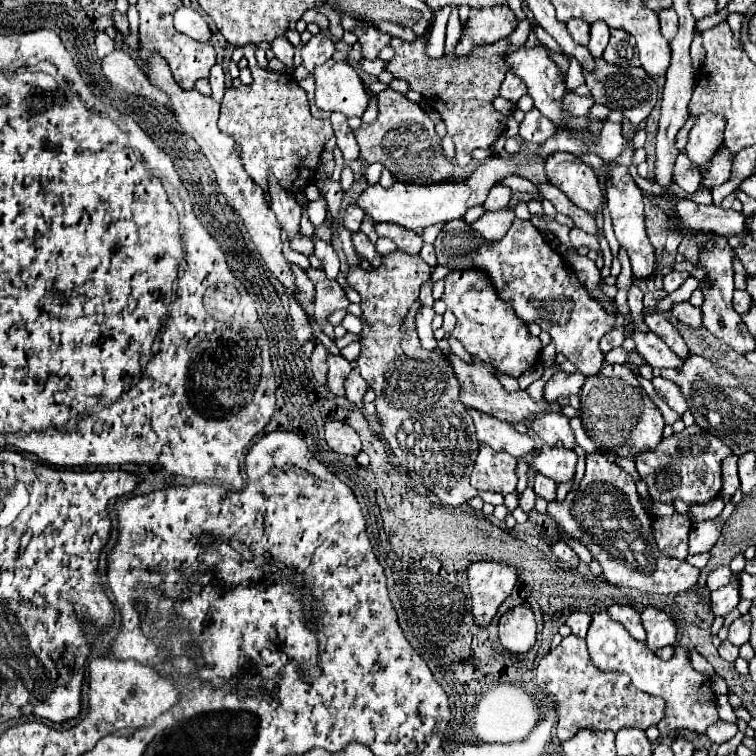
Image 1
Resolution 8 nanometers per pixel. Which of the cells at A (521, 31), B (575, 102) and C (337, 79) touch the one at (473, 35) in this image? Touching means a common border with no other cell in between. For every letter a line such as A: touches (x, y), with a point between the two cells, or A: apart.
A: touches (512, 30)
B: apart
C: apart

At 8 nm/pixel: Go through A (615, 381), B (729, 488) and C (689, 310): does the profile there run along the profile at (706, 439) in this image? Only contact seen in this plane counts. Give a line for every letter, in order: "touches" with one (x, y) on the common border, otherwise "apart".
A: touches (649, 450)
B: touches (721, 470)
C: apart

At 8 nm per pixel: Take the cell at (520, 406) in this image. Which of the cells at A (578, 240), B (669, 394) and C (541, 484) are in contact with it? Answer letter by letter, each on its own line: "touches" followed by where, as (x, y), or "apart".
A: apart
B: apart
C: apart

